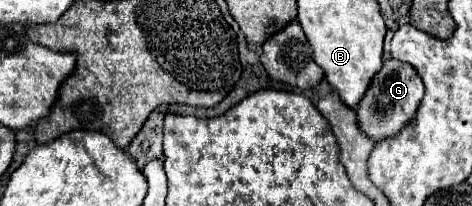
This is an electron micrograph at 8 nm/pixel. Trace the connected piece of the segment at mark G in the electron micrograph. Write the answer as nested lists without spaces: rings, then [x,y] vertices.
[[[386,60],[356,106],[358,128],[362,128],[362,132],[366,132],[366,136],[370,136],[372,142],[396,136],[398,130],[402,130],[406,124],[410,124],[410,120],[414,120],[422,96],[424,96],[424,82],[418,76],[418,72],[410,64]]]

